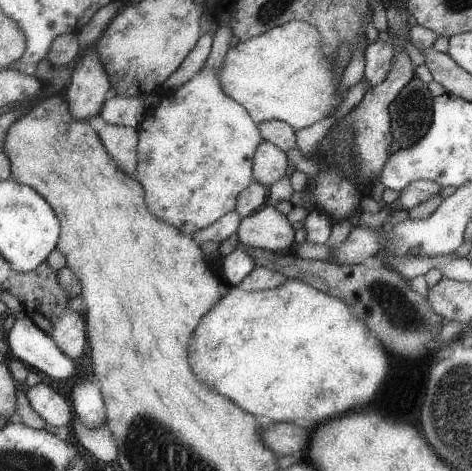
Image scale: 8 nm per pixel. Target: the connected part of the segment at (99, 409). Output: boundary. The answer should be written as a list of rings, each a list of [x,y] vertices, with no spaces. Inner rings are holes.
[[[88,376],[82,384],[72,390],[74,414],[82,420],[84,426],[100,426],[105,420],[106,404],[102,398],[100,382],[95,376]]]

